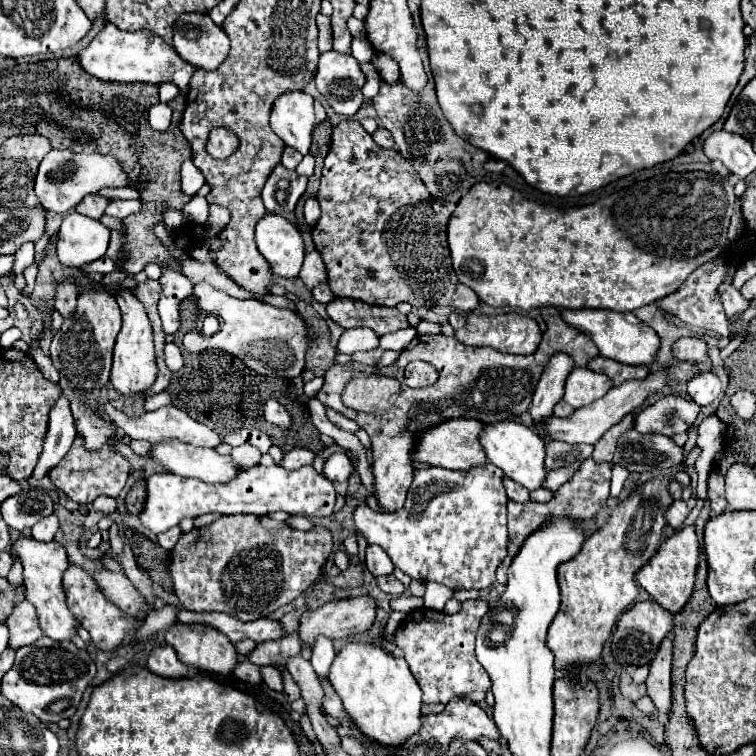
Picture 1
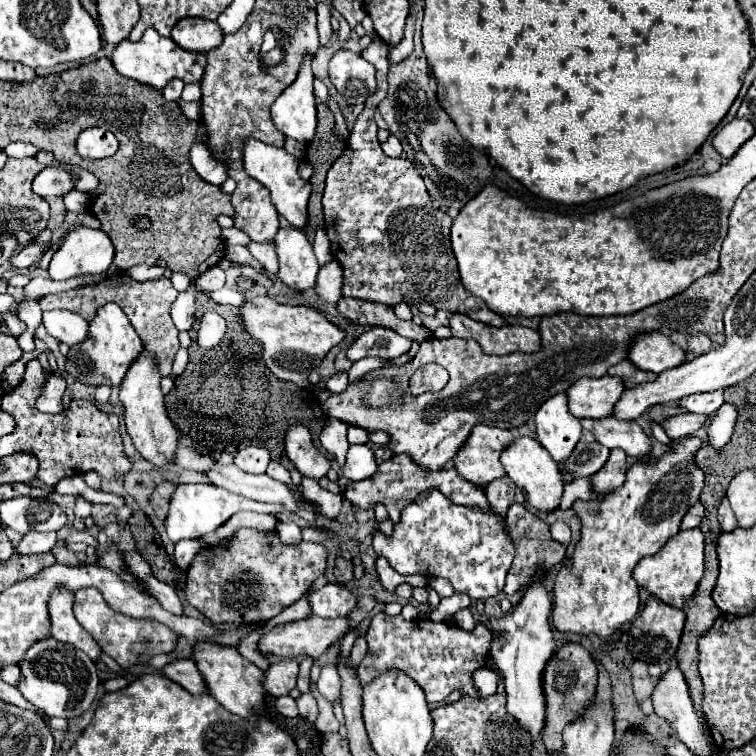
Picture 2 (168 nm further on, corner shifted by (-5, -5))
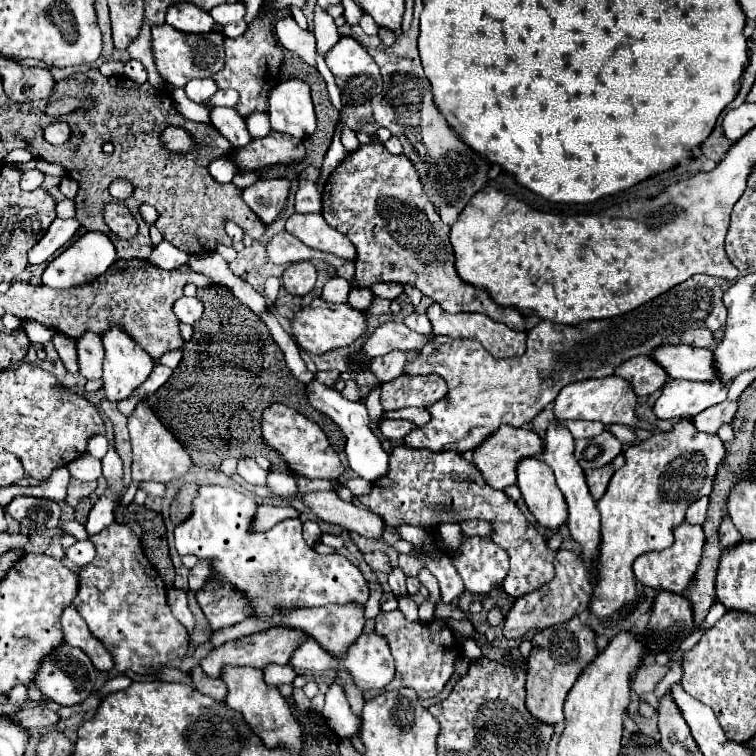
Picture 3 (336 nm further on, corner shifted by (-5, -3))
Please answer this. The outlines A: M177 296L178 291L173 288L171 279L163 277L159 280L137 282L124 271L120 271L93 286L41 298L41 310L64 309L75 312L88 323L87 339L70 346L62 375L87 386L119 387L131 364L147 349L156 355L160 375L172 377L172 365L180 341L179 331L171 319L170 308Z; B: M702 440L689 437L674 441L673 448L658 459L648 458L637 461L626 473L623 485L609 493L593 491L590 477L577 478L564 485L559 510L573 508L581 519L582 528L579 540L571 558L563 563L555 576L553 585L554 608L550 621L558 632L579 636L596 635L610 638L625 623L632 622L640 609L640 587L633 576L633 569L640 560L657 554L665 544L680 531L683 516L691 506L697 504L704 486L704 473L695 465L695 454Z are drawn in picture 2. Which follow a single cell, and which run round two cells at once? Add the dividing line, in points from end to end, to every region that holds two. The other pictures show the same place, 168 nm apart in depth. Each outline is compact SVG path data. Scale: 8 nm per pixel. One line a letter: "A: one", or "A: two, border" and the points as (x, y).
A: two, border (87, 322), (105, 303), (114, 302), (122, 309), (145, 348)
B: two, border (605, 494), (601, 500), (577, 499), (572, 506)

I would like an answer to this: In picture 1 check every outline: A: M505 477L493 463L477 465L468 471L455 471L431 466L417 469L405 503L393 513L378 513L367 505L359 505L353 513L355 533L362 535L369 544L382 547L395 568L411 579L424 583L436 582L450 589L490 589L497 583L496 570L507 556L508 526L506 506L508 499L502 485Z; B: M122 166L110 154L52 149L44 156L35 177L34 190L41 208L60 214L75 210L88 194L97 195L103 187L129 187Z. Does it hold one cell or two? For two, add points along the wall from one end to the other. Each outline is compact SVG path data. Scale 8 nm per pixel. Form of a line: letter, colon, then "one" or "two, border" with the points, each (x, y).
A: one
B: one

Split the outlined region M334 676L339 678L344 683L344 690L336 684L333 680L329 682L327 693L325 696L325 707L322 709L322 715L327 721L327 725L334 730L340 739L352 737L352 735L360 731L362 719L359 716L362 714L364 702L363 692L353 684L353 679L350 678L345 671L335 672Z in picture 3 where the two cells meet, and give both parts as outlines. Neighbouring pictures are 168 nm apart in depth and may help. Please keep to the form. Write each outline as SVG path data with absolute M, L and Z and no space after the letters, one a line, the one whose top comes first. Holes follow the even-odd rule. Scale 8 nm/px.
M338 671L335 672L334 676L339 678L344 683L344 691L345 695L347 696L349 705L351 705L351 709L353 709L353 713L360 716L362 714L364 702L363 692L353 684L353 679L350 678L348 673L345 671Z
M331 680L324 696L325 707L322 709L322 715L325 717L327 725L334 730L337 736L340 736L342 740L358 733L362 719L353 713L345 691Z

